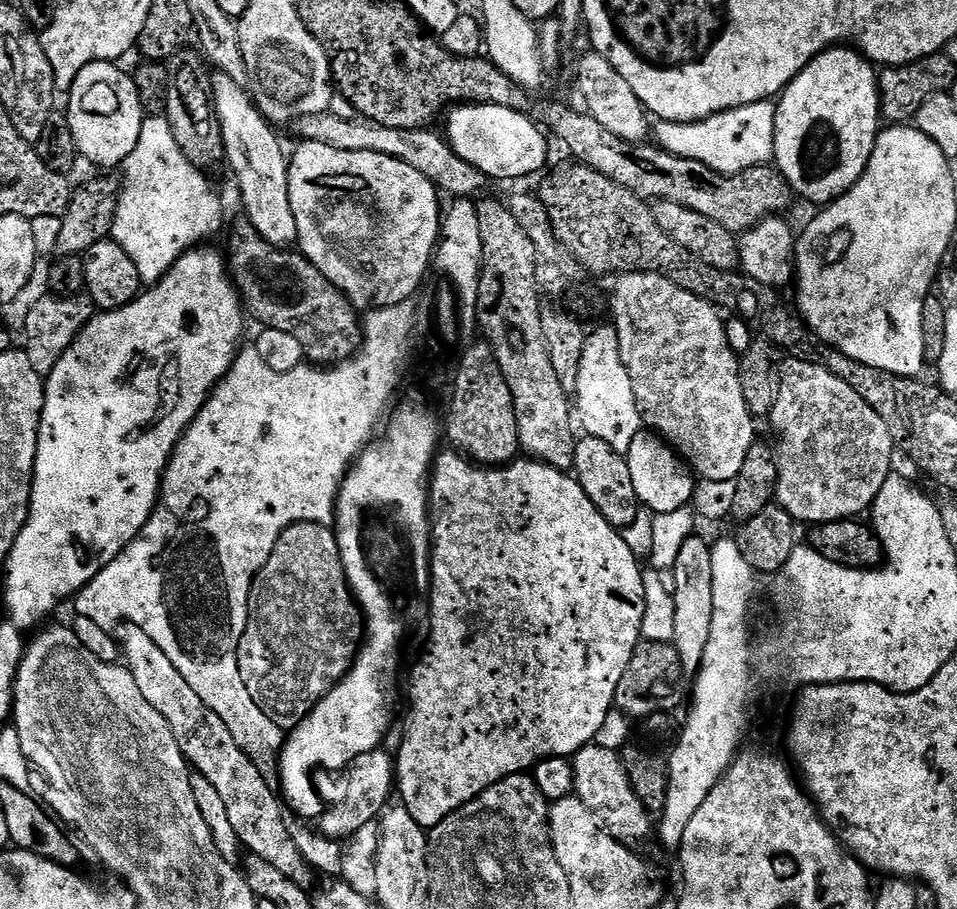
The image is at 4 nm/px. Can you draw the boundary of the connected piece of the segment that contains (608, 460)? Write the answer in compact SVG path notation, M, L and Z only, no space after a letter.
M584 434L577 439L574 475L582 490L586 490L589 504L595 506L596 512L602 514L602 518L610 522L612 528L628 528L642 515L640 499L638 494L634 494L634 482L630 482L630 466L626 457L618 454L614 446L602 442L602 438Z

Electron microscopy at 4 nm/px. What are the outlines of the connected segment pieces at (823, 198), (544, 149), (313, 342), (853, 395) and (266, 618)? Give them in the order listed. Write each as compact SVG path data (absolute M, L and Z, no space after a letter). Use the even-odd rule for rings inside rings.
M851 46L827 48L778 97L774 164L799 199L827 206L862 178L881 131L880 85L872 61Z
M462 104L447 113L446 139L459 158L474 165L489 181L520 180L535 172L543 173L549 167L549 137L533 117L532 121L524 114L497 104Z
M247 218L232 228L232 241L226 247L226 256L230 261L230 276L234 281L245 309L256 320L261 320L264 328L286 330L286 334L294 334L298 342L302 342L305 357L316 366L335 366L360 351L362 343L362 324L358 319L358 309L345 296L342 290L333 286L318 270L304 257L299 250L289 250L274 246L262 238Z
M791 358L785 359L781 363L778 369L776 401L772 407L770 423L772 423L773 430L776 431L774 451L776 454L776 465L778 466L778 482L776 483L775 503L787 510L793 520L801 525L811 526L822 522L863 517L863 512L865 515L878 498L878 490L882 490L882 482L886 482L886 478L893 475L892 452L894 453L894 445L890 438L890 430L886 430L886 422L882 422L882 418L878 418L874 406L869 406L866 398L861 398L854 390L850 390L850 386L846 386L846 382L842 382L842 378L834 378L834 374L830 374L830 370L822 370L822 366L814 366L805 360L793 360Z
M298 522L287 528L278 538L270 558L264 563L262 570L258 570L258 574L254 578L250 602L248 603L248 625L238 646L238 670L242 674L242 682L246 682L246 690L250 690L250 698L254 698L254 702L258 702L258 710L262 710L262 714L266 714L266 718L270 718L270 722L274 722L279 728L285 730L299 729L309 719L316 703L322 698L326 698L326 694L330 694L330 690L334 690L336 685L352 671L352 665L356 663L356 658L362 651L365 635L364 613L361 612L359 604L356 603L356 598L352 594L352 587L348 584L348 575L342 566L335 531L327 525L315 524L314 522Z

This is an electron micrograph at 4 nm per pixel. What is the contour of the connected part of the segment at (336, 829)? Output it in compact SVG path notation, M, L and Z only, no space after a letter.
M377 750L374 752L367 752L362 754L352 765L347 769L346 775L348 775L348 789L340 796L340 801L336 805L325 807L324 813L320 816L318 821L318 828L325 836L329 836L334 841L344 842L349 837L357 833L362 826L365 826L368 822L379 821L382 813L389 807L390 801L394 796L394 781L396 779L396 770L394 767L394 756L390 751Z

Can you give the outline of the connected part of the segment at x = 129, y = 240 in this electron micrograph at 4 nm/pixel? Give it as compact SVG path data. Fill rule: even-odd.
M167 115L148 116L147 119L145 119L138 146L134 146L134 154L130 154L130 158L124 160L122 165L122 173L123 172L123 184L119 191L120 202L116 207L116 221L112 224L110 236L111 239L118 242L118 246L122 246L122 250L126 250L126 254L130 254L130 258L134 258L134 266L138 266L141 285L151 286L160 282L160 279L171 270L176 262L178 262L180 256L183 256L186 252L192 251L192 249L197 246L203 245L205 242L211 241L208 239L210 239L224 224L224 204L220 201L219 194L212 189L211 182L204 177L207 175L205 175L201 169L192 165L190 158L182 152L182 146L178 146L178 138L174 138L174 130L168 121Z

